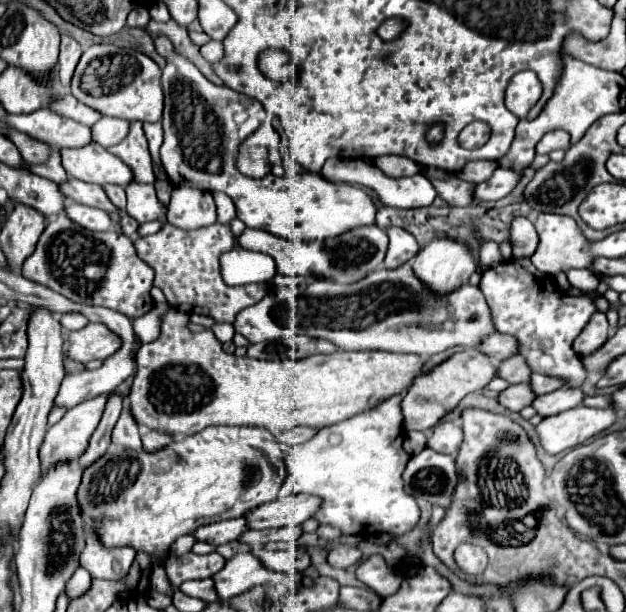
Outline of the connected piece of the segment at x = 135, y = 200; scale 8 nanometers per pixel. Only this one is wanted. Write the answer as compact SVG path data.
M132 182L126 187L128 215L138 223L164 219L166 209L158 203L154 184Z

